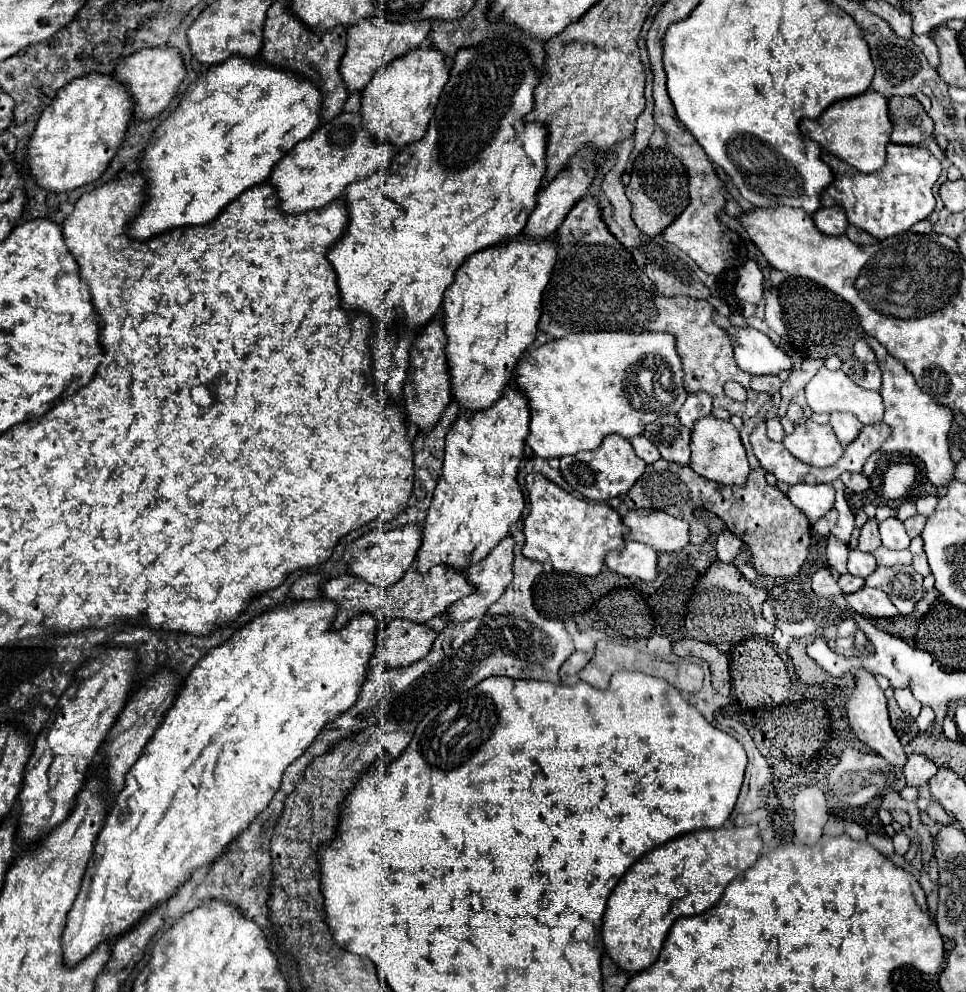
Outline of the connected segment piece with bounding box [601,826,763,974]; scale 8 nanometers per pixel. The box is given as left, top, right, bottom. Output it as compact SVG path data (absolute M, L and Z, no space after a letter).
M731 826L695 830L645 854L641 868L631 868L609 896L601 934L611 960L629 974L649 968L657 960L673 922L681 916L695 916L713 908L727 884L757 862L761 844L757 826Z

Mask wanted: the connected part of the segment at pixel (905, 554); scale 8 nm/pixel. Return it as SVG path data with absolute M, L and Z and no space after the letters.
M885 546L877 548L873 552L877 564L881 566L895 566L895 564L911 564L911 552L909 550L889 550Z

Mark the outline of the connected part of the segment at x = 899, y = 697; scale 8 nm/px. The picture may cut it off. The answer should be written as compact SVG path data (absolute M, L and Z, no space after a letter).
M897 688L897 690L895 690L895 700L897 700L897 704L901 706L901 710L903 710L903 712L911 714L913 718L917 718L917 716L919 716L921 704L913 698L913 694L911 694L907 688Z

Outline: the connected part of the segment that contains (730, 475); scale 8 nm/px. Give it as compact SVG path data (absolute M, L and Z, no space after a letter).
M713 416L699 418L691 432L691 464L689 466L707 480L713 480L725 486L727 484L743 486L749 474L749 462L747 462L741 438L737 434L737 428L729 420L719 420Z

